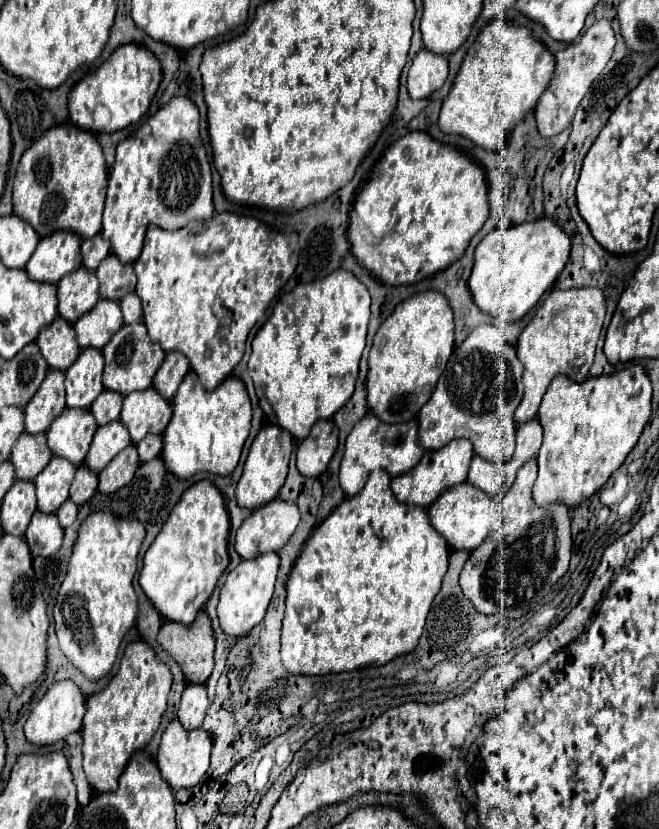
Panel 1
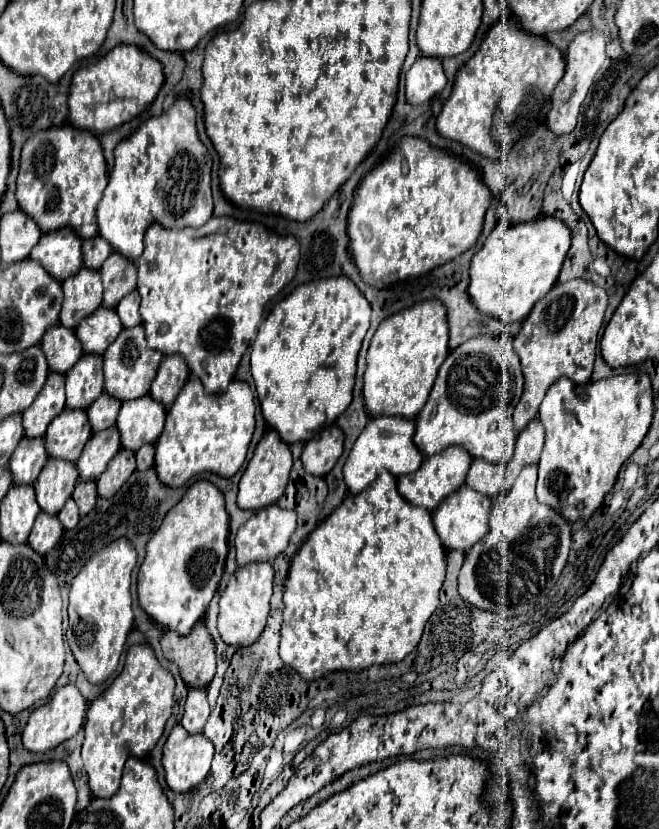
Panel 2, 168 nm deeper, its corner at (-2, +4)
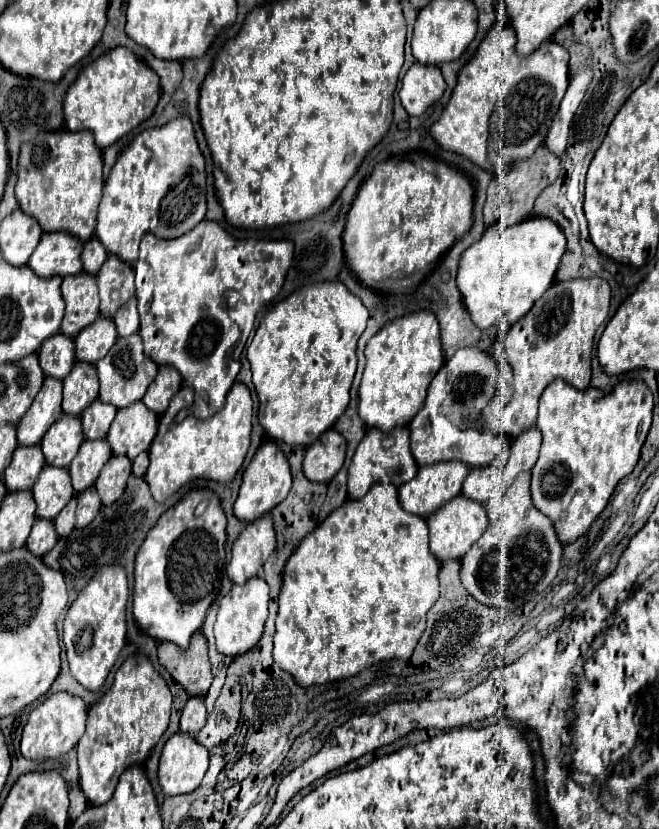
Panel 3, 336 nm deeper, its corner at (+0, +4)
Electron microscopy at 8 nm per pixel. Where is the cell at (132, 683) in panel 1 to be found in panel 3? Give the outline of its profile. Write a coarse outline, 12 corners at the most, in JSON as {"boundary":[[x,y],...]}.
{"boundary":[[128,656],[76,746],[90,804],[146,762],[168,728],[170,688]]}

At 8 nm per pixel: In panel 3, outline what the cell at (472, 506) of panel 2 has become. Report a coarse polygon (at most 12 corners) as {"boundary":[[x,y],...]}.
{"boundary":[[460,494],[426,522],[440,562],[460,560],[488,527],[484,504]]}

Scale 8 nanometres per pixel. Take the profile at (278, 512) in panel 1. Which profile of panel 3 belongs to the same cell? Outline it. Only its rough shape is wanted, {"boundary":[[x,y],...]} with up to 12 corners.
{"boundary":[[272,516],[250,522],[226,568],[234,584],[256,576],[276,550]]}

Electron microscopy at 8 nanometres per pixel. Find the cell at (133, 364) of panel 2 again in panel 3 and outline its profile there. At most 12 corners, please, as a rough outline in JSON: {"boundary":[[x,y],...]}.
{"boundary":[[140,334],[96,362],[100,400],[126,408],[158,374]]}

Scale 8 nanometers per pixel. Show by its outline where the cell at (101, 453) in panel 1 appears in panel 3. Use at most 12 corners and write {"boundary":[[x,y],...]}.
{"boundary":[[84,440],[70,464],[76,492],[90,488],[112,450],[106,440]]}

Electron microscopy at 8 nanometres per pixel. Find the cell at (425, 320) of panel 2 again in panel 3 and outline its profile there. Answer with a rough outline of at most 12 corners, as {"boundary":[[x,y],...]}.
{"boundary":[[430,310],[366,344],[364,424],[408,426],[444,364]]}

